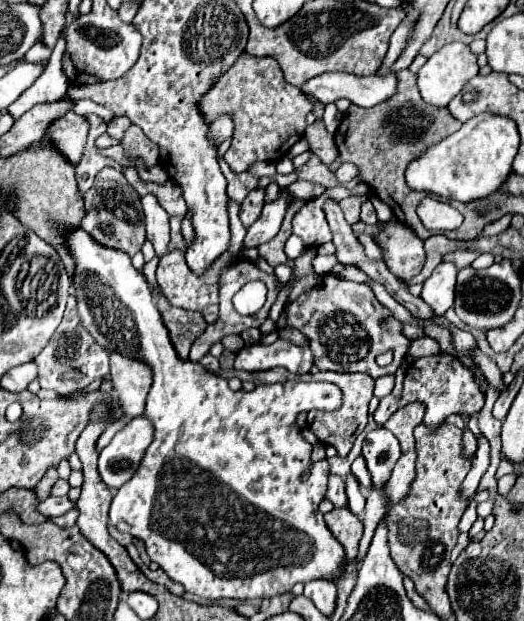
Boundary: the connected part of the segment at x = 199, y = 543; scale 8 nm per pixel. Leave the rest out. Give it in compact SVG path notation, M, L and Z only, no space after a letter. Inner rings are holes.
M81 227L75 229L63 229L61 237L65 239L65 247L69 249L69 255L73 257L75 263L75 271L73 271L73 287L75 287L75 299L77 299L77 313L81 317L83 327L91 333L91 337L95 339L97 345L101 345L105 351L113 351L119 355L125 355L129 359L139 359L145 365L151 367L153 371L153 385L147 397L147 405L145 405L145 417L151 421L153 425L153 443L147 447L135 475L115 493L111 509L109 509L109 521L121 531L121 533L129 533L135 539L145 541L147 553L151 557L151 561L159 563L161 569L165 569L169 573L171 579L179 581L185 585L185 591L195 593L203 599L239 599L239 601L249 601L249 599L265 599L265 597L275 597L281 593L291 591L291 587L295 583L307 583L313 579L339 579L343 575L341 571L341 563L345 559L343 547L341 543L333 537L333 533L327 529L325 523L317 525L317 505L323 501L325 491L327 491L327 477L329 477L329 465L327 461L311 461L311 443L307 443L301 437L301 429L295 423L295 417L299 411L309 411L309 409L321 409L321 411L337 411L341 407L343 395L341 389L335 383L301 383L301 381L287 381L287 383L275 383L275 385L259 385L253 391L231 391L227 387L227 381L223 377L219 377L217 373L205 369L201 363L193 363L193 361L183 361L171 339L169 339L169 331L165 329L165 323L161 319L161 313L155 305L153 299L153 291L147 283L147 279L143 277L141 271L137 271L131 263L131 257L119 249L111 249L105 247L101 243L97 243L89 233L85 233Z

